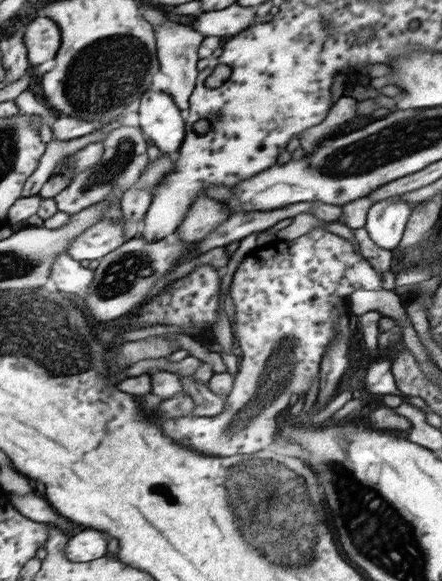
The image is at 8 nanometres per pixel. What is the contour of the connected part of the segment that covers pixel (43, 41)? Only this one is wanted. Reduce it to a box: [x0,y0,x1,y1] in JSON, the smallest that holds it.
[24,17,62,67]

